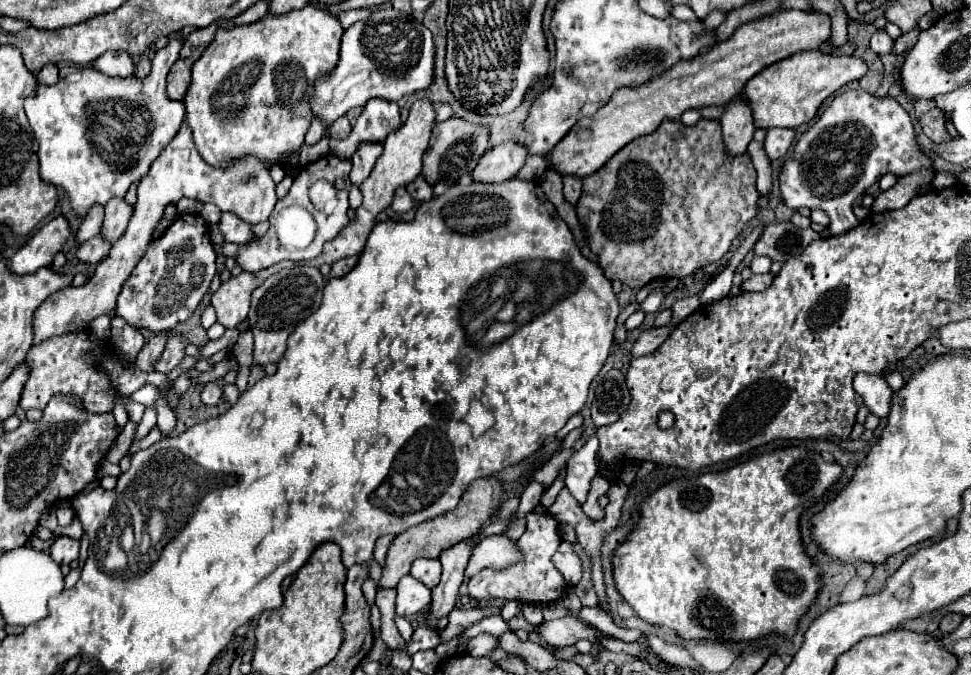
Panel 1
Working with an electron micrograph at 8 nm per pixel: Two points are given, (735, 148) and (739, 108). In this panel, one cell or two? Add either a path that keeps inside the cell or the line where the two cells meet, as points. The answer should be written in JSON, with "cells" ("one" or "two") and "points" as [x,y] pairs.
{"cells":"one","points":[[733,128]]}

